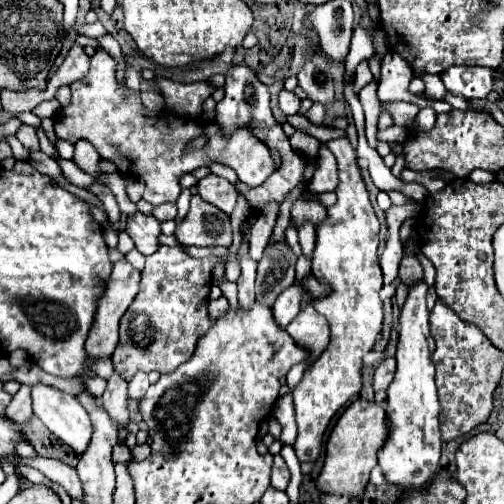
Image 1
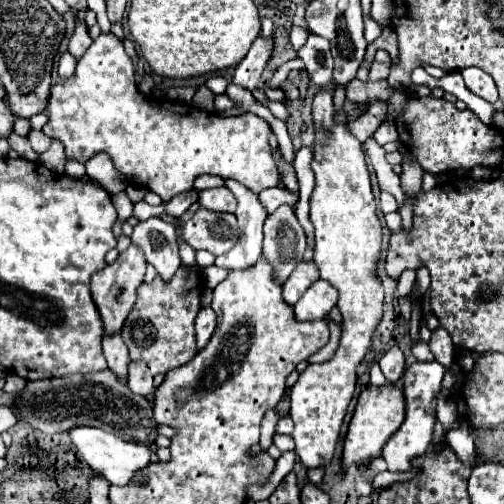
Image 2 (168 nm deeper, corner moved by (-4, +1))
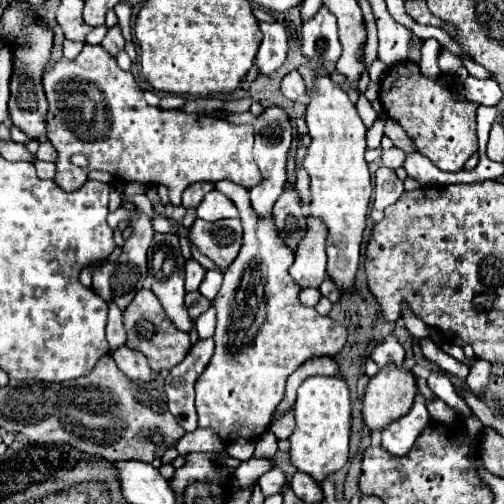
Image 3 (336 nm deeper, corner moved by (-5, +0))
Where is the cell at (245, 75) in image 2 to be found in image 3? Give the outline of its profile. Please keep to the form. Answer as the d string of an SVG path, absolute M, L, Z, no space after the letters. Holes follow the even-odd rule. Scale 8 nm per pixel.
M259 22L259 28L263 32L263 42L259 46L255 64L259 66L261 74L269 74L271 70L277 70L287 58L287 30L281 22Z

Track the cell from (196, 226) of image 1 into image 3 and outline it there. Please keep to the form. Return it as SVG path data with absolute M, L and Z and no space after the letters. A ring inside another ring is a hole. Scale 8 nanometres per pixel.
M197 218L189 230L189 238L199 248L199 252L223 270L237 258L237 252L241 248L241 236L243 230L239 218L221 222L201 222Z

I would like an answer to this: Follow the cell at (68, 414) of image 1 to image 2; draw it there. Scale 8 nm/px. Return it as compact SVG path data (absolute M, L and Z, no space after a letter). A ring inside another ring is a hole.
M72 427L68 431L72 443L76 445L80 457L92 467L96 469L98 473L104 473L104 477L108 477L108 481L112 485L126 485L134 473L138 469L142 469L144 465L150 463L150 449L146 445L138 445L138 443L132 443L132 441L124 441L112 433L106 433L102 429L96 429L96 427Z

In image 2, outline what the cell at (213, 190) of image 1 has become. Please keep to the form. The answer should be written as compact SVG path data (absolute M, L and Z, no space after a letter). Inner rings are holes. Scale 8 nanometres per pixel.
M214 187L200 191L198 203L210 211L224 211L224 213L236 211L236 197L228 187Z

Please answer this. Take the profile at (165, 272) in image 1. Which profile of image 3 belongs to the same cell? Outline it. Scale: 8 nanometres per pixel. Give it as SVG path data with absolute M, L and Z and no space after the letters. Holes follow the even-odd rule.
M139 290L131 304L123 312L123 322L127 330L127 346L131 350L141 352L147 360L153 372L171 370L187 356L189 350L189 334L177 330L169 318L165 318L165 310L161 310L161 304L157 302L155 294L151 290Z

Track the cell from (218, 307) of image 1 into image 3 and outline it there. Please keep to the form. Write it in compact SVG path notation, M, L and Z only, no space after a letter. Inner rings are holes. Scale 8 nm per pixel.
M199 340L187 358L177 364L169 376L165 378L165 392L167 392L167 406L169 412L177 418L177 422L187 430L197 430L197 414L195 414L195 392L193 386L199 374L205 370L213 356L213 340Z

